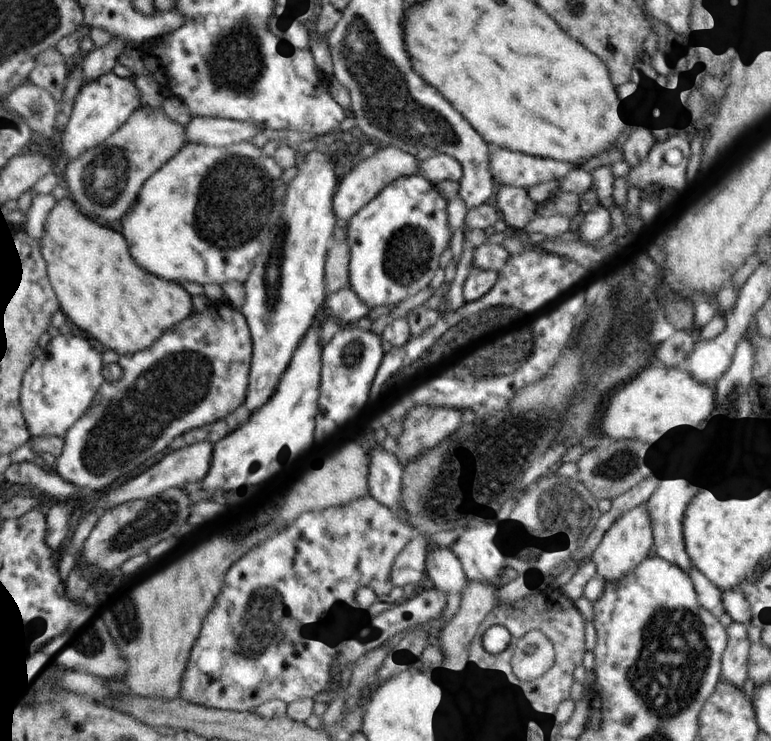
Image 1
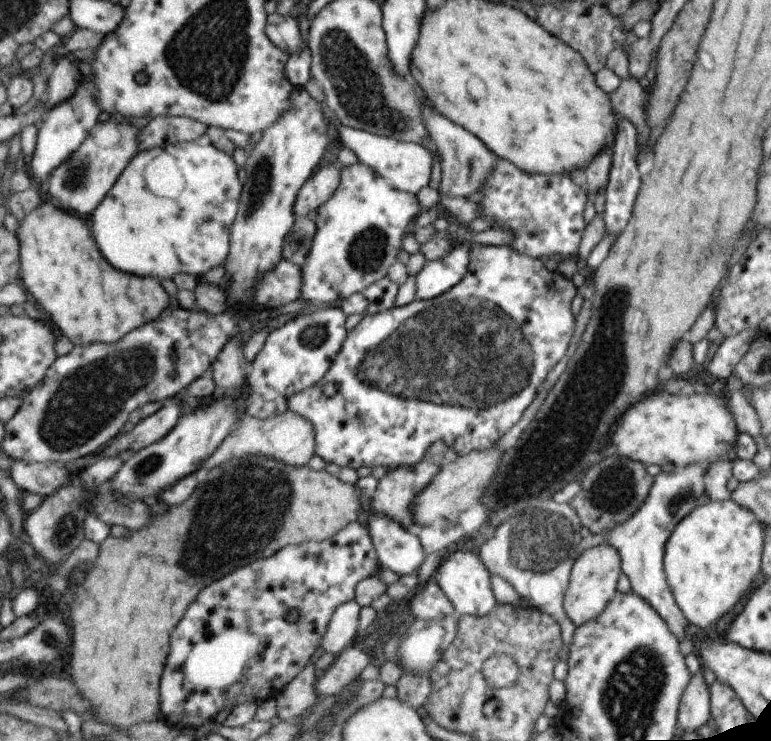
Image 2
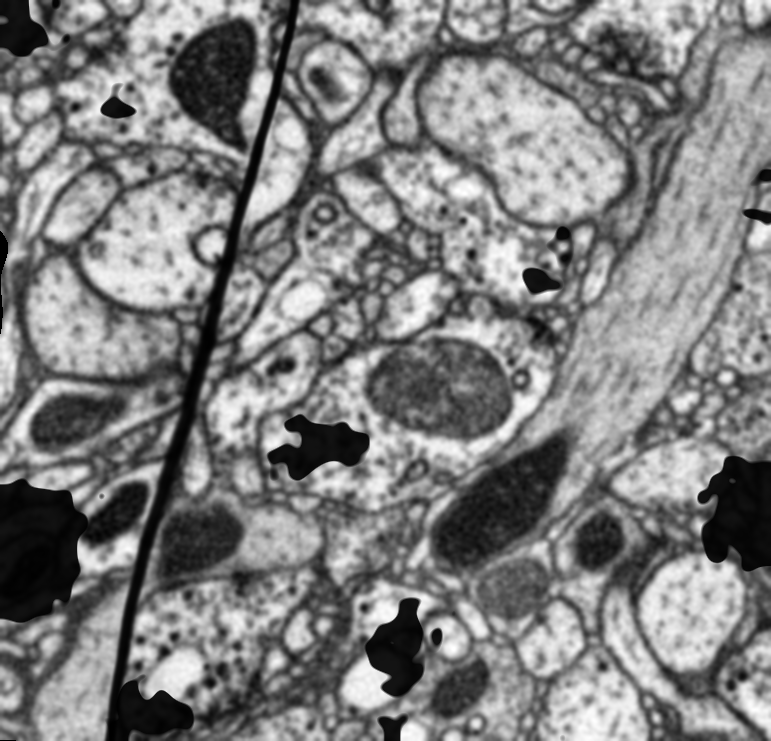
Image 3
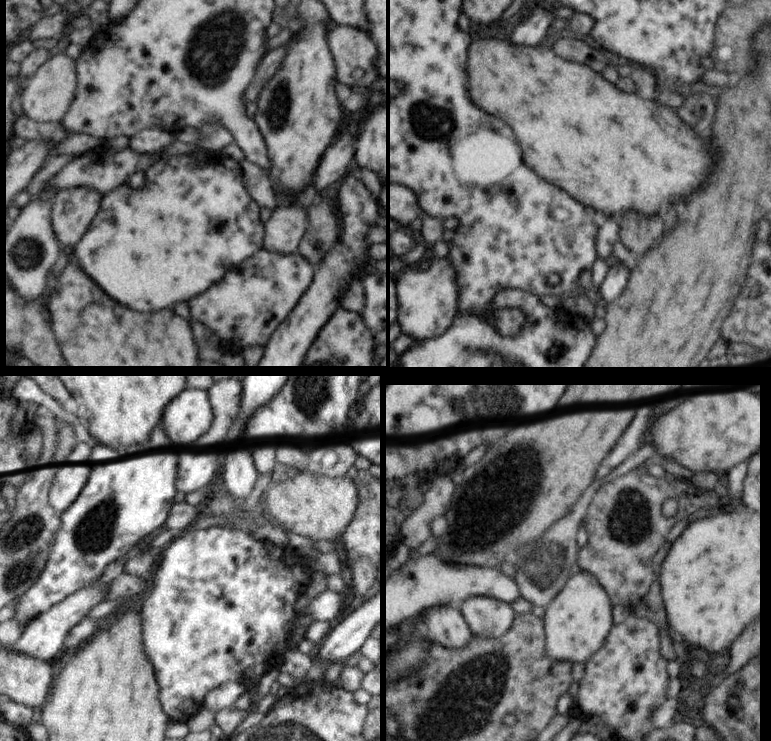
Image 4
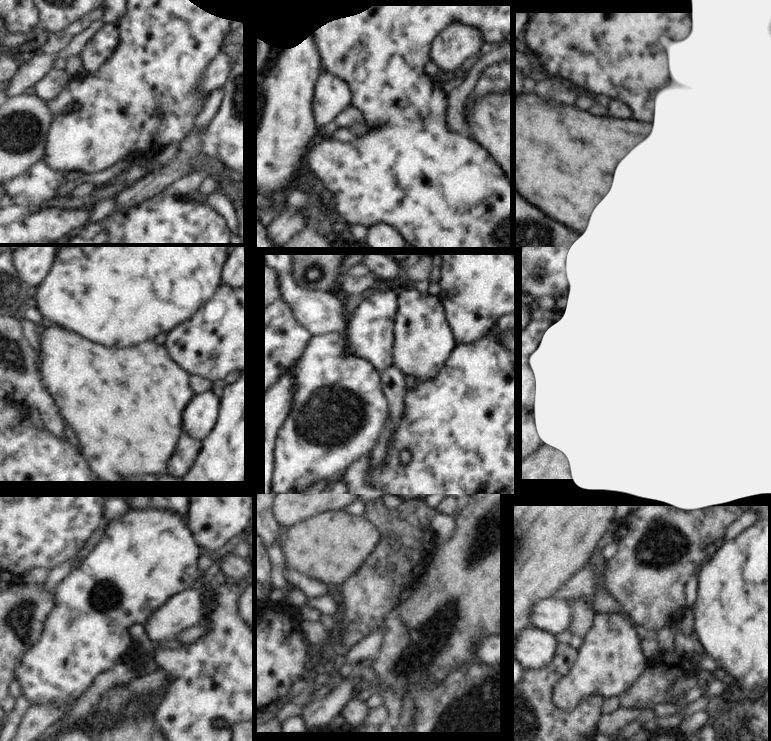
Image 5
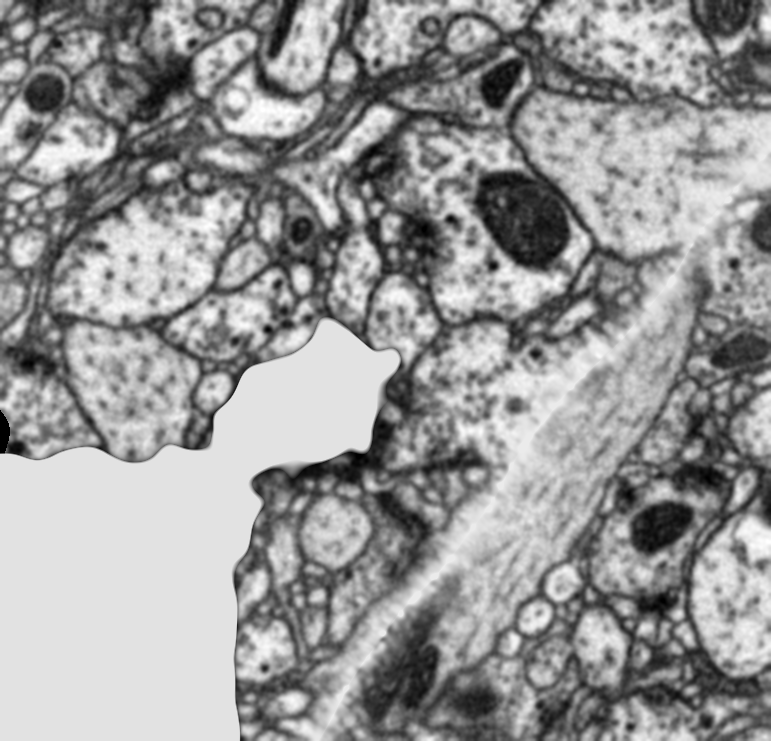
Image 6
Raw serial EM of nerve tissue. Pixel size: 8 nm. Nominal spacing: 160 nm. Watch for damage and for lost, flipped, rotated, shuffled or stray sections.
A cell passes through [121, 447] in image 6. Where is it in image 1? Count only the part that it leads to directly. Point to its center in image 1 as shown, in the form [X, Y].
[102, 290]

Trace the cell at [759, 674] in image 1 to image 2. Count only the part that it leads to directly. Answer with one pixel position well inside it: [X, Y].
[726, 708]

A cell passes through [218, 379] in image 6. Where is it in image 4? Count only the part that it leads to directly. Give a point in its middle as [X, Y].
[192, 415]

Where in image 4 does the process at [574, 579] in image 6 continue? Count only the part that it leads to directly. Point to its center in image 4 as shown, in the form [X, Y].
[427, 581]

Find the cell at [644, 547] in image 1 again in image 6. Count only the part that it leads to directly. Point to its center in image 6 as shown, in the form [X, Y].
[645, 733]

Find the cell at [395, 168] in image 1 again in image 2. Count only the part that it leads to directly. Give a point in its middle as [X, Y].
[320, 188]

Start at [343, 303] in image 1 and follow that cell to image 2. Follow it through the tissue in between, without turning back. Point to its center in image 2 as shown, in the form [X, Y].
[283, 285]

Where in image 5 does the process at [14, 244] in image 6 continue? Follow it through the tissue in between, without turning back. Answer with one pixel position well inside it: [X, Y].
[34, 262]

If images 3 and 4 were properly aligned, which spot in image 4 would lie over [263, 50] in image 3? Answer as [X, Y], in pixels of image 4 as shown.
[262, 24]

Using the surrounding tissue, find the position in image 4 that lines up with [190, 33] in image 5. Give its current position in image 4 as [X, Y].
[230, 0]

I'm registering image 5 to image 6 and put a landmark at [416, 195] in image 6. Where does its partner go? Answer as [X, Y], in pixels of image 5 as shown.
[410, 221]

